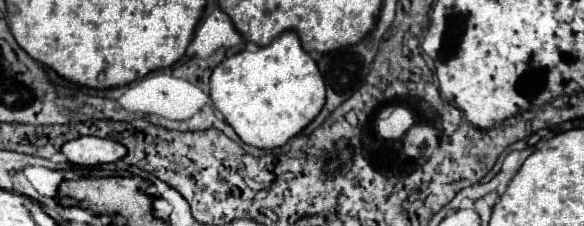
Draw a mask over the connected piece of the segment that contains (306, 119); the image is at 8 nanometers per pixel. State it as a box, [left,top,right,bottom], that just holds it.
[211,31,325,149]

